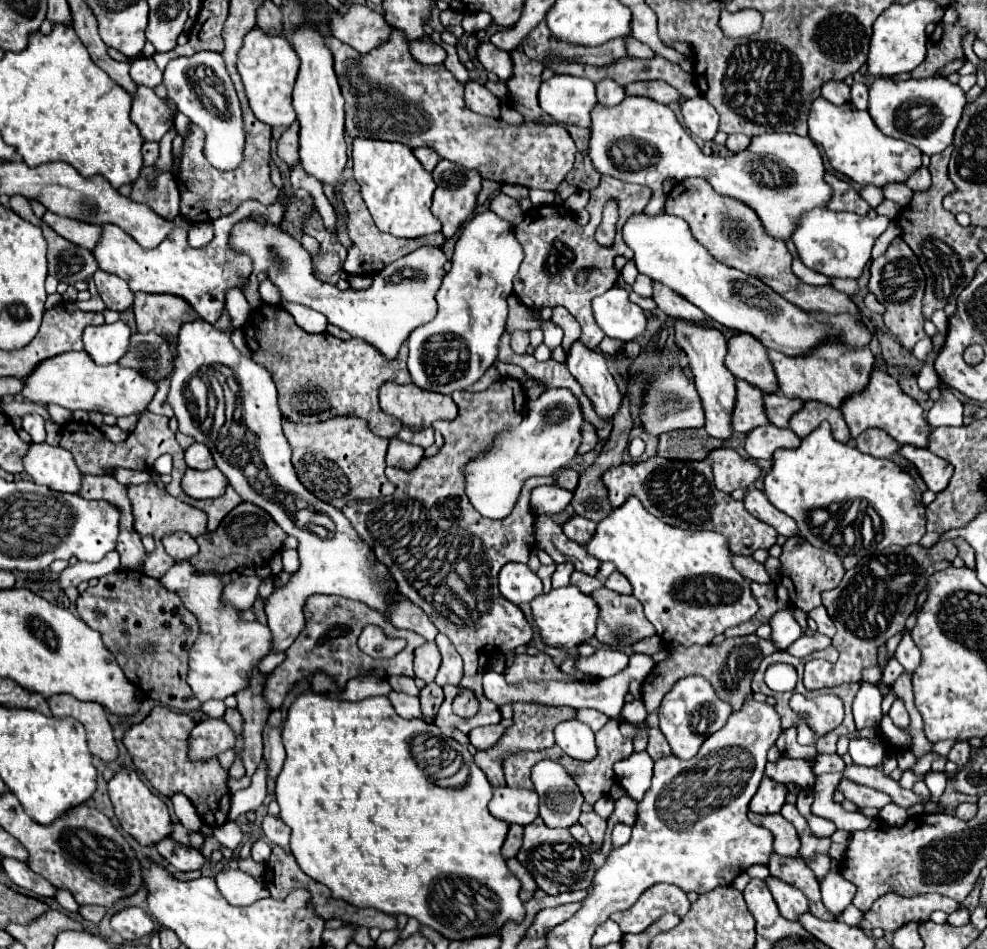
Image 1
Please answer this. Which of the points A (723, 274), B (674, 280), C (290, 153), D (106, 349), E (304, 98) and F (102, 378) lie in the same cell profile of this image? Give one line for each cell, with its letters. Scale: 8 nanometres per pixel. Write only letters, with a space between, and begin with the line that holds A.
A B
C
D
E
F

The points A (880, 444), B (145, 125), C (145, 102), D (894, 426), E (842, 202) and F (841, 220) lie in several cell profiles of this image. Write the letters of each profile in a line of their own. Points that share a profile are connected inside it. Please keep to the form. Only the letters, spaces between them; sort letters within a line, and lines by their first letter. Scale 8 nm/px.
A
B C
D
E
F

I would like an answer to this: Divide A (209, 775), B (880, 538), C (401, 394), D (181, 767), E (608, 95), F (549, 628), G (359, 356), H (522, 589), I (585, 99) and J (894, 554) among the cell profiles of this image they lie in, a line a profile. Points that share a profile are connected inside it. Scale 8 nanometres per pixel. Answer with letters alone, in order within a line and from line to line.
A D
B
C
E
F
G
H
I
J

